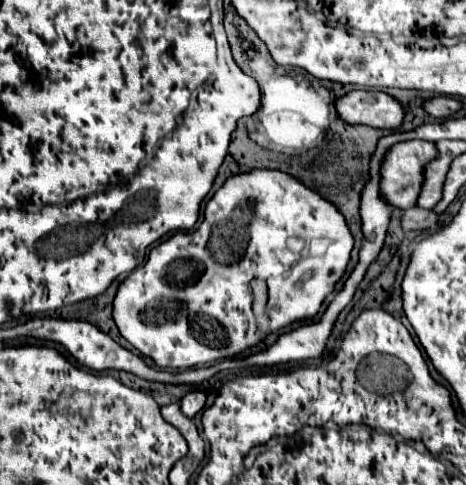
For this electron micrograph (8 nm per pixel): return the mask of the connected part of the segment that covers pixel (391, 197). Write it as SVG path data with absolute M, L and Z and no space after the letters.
M406 140L394 144L384 156L386 158L382 160L380 168L380 198L392 208L412 208L414 198L418 196L418 186L422 184L422 166L426 166L426 162L434 158L434 144L424 140Z

